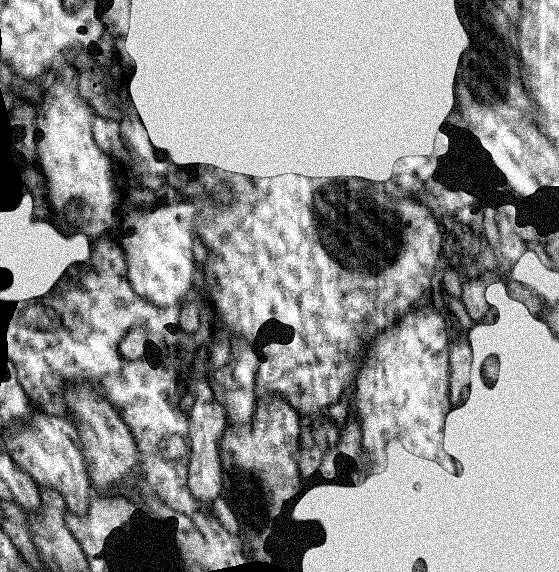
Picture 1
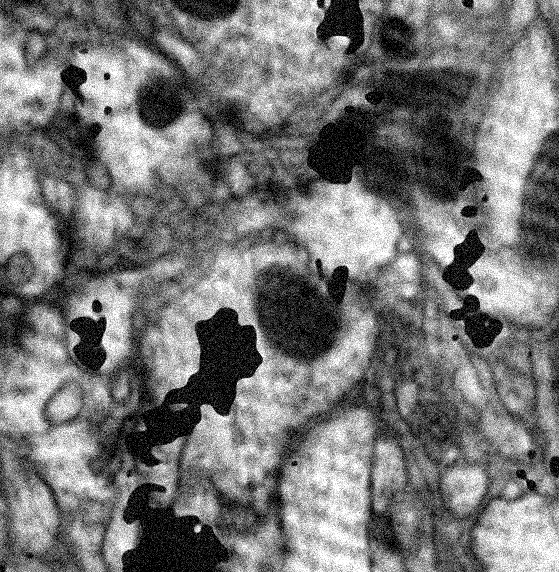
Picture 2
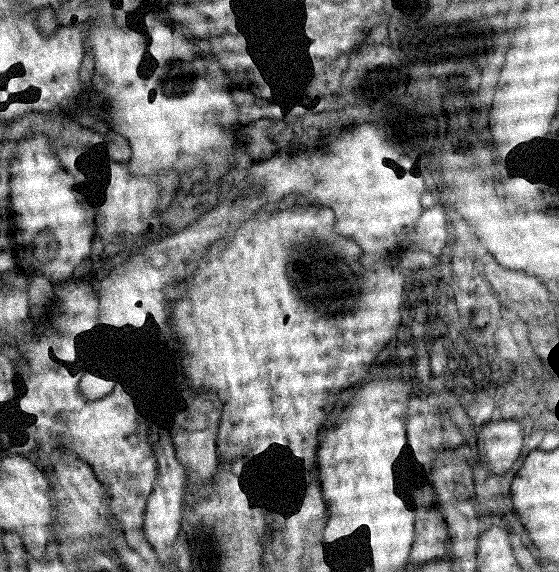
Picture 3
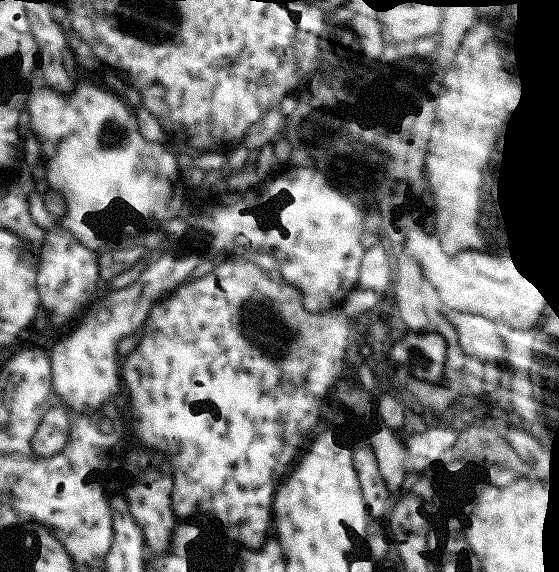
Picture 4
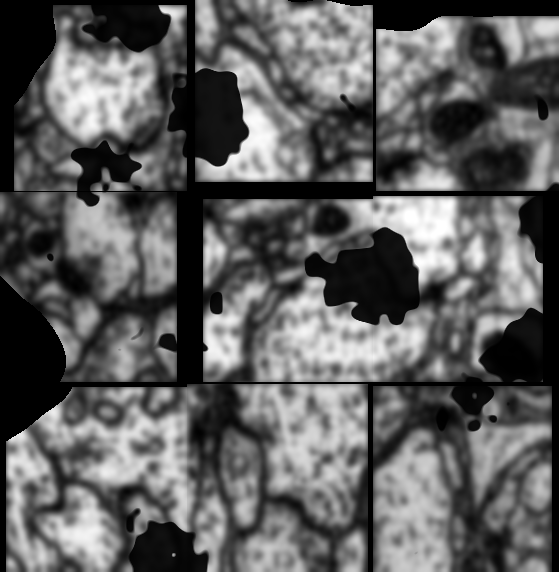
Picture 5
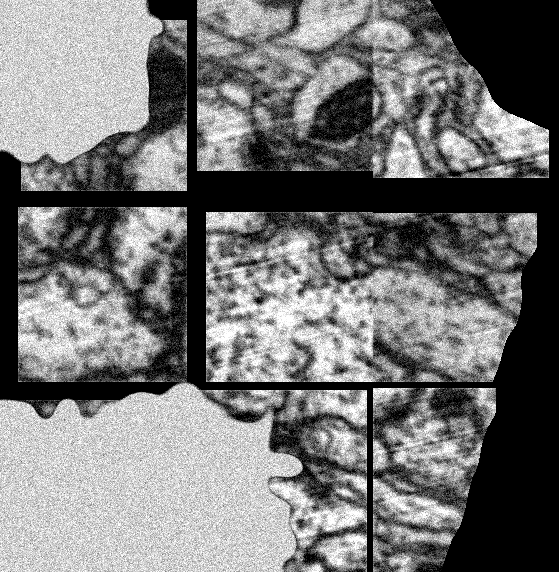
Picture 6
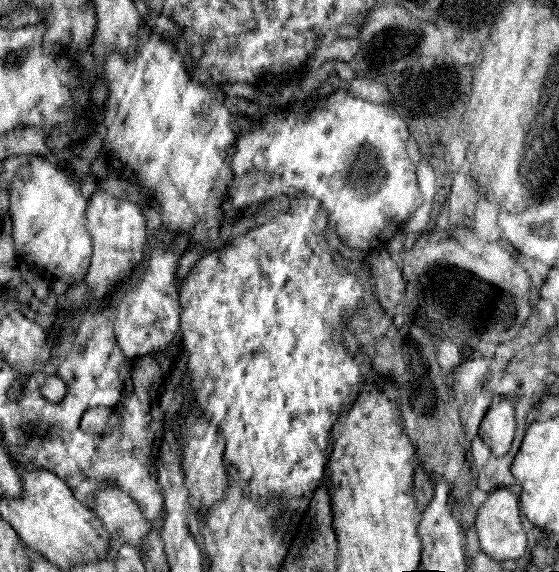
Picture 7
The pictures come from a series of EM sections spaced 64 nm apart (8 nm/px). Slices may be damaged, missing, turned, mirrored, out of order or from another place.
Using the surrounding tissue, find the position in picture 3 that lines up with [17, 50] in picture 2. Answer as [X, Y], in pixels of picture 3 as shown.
[31, 28]

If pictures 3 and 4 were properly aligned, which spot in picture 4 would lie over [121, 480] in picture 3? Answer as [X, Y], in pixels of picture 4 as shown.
[77, 537]

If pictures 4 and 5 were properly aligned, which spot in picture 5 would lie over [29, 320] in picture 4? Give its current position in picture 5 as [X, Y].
[129, 276]

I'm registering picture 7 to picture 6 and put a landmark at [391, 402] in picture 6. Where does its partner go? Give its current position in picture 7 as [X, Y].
[262, 474]

